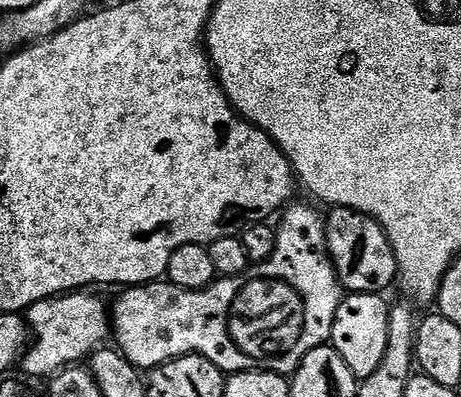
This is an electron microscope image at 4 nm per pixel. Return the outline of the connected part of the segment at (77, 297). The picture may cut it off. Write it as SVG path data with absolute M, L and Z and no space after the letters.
M75 291L64 293L60 297L49 297L40 303L31 305L25 310L24 316L32 340L28 348L23 352L20 362L20 369L23 369L30 377L43 377L49 379L56 373L62 372L85 362L91 353L103 348L112 337L112 313L106 305L97 297L94 291Z

